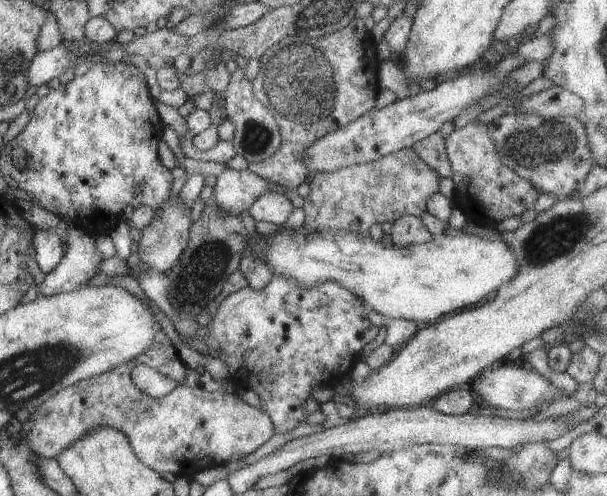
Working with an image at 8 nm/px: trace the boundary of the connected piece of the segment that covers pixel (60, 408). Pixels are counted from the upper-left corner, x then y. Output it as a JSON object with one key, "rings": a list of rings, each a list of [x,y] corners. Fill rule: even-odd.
{"rings":[[[160,329],[156,332],[153,342],[140,355],[113,367],[110,371],[63,387],[58,393],[54,393],[31,410],[26,421],[16,425],[21,429],[29,448],[41,458],[55,458],[58,453],[85,436],[87,432],[98,426],[108,426],[121,431],[128,438],[135,456],[146,467],[159,474],[168,472],[175,476],[184,476],[188,480],[200,470],[239,461],[272,437],[273,425],[268,414],[262,409],[249,406],[240,400],[235,392],[231,394],[218,390],[208,392],[200,385],[195,387],[182,385],[186,368],[168,336]],[[138,363],[152,367],[154,371],[176,381],[177,385],[160,398],[151,397],[144,391],[138,390],[130,380],[130,370]]]}

